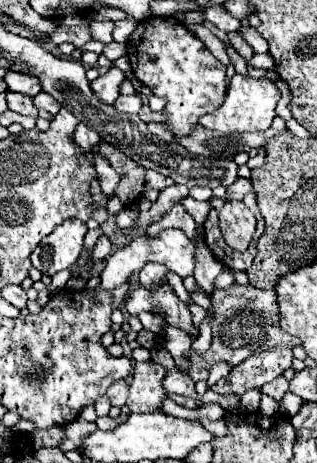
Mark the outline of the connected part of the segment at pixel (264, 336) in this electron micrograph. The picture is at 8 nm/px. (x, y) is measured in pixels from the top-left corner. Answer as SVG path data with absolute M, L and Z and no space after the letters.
M232 284L226 290L216 290L212 294L212 346L208 352L198 354L194 348L188 352L188 370L184 372L190 376L194 382L206 380L208 370L216 360L226 360L230 364L240 364L248 356L274 348L274 346L298 346L300 340L288 336L280 324L278 324L278 302L276 302L276 292L274 290L258 290L254 286L242 286L242 284Z

